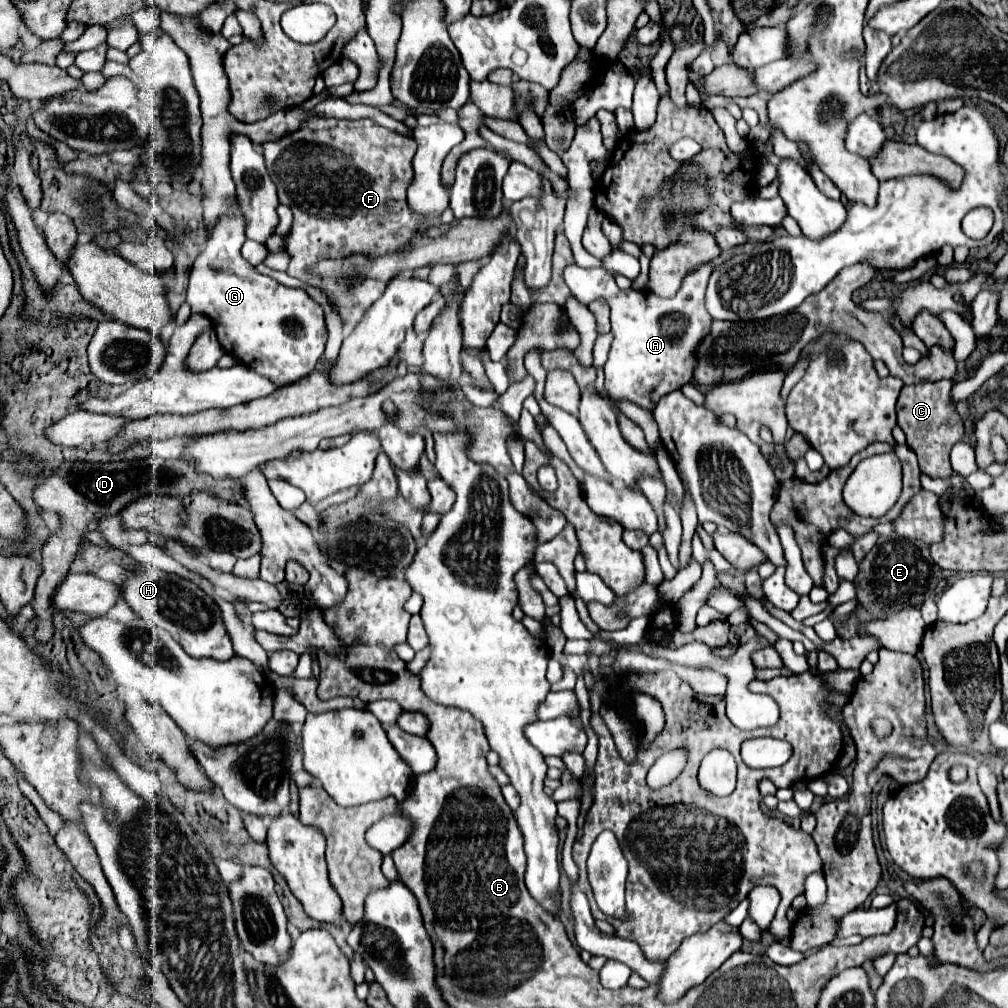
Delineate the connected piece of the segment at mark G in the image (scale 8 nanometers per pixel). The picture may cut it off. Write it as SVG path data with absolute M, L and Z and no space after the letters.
M234 196L230 212L210 228L204 250L194 260L186 301L191 305L192 314L200 313L212 320L226 354L232 354L238 362L274 384L286 386L308 376L322 358L328 338L324 312L306 290L288 288L270 276L258 274L240 256L240 248L246 242L244 222L246 218Z

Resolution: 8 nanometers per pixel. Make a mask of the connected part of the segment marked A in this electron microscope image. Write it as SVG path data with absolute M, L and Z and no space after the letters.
M732 248L732 252L720 252L714 260L694 266L684 278L676 296L662 298L654 292L644 290L620 290L614 278L604 268L580 268L570 264L564 270L564 282L574 294L574 298L588 306L594 300L606 300L610 306L612 320L612 346L608 352L608 362L604 366L606 390L616 402L632 402L648 412L654 410L654 404L668 392L680 390L684 384L692 382L694 370L694 348L710 330L710 314L704 306L704 290L710 278L710 272L722 262L730 260L744 248Z

